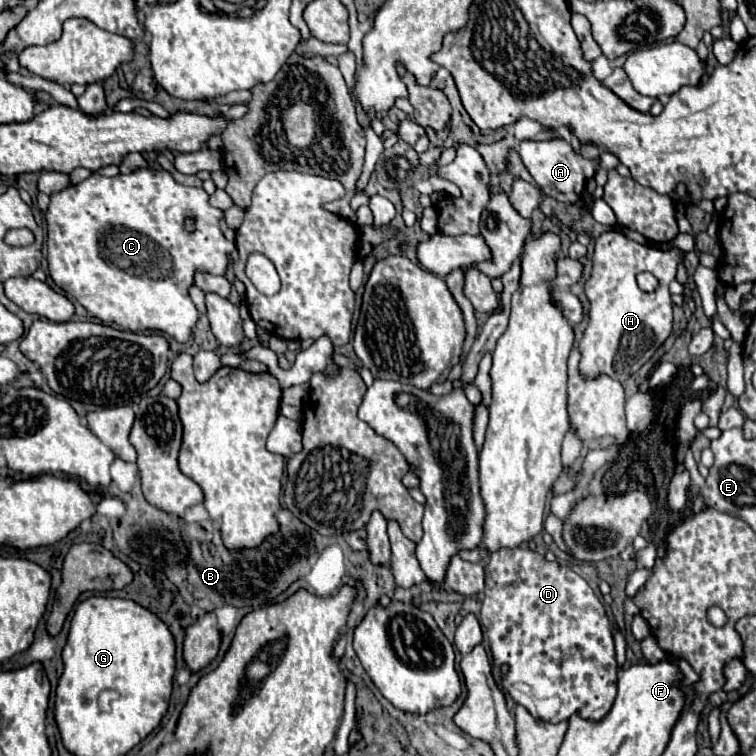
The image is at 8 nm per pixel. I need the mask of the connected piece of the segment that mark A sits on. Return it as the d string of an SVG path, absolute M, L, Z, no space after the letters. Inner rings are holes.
M551 139L551 141L521 141L519 155L537 181L537 185L553 199L561 203L575 203L575 195L581 195L585 181L595 175L599 169L599 161L589 161L581 155L577 155L573 149L569 149L569 143L563 139Z

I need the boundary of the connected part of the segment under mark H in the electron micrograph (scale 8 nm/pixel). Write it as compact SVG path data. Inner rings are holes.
M605 231L601 237L595 241L595 253L593 253L593 271L591 277L585 281L585 295L589 299L589 327L585 329L585 335L579 343L581 349L581 373L583 375L601 375L607 373L609 377L617 379L623 383L629 375L639 371L651 357L653 353L663 345L663 341L671 335L673 331L673 303L669 284L675 279L677 267L681 261L683 253L677 247L663 251L659 247L651 245L641 245L637 241L631 241L625 237L621 231ZM637 271L651 271L659 279L659 287L651 293L641 291L635 275Z

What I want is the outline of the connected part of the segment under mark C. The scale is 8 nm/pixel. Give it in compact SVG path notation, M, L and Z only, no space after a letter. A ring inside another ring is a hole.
M139 169L133 175L117 175L117 177L103 177L101 173L95 171L91 177L87 177L79 185L67 187L59 193L53 193L49 209L45 213L45 219L47 219L48 273L59 289L63 289L67 295L75 297L93 317L97 317L101 323L105 323L109 327L127 329L127 331L145 331L145 329L163 331L171 337L175 337L181 343L185 343L191 337L191 331L193 331L197 317L199 317L199 313L197 313L197 309L195 309L195 305L193 305L193 301L187 293L187 287L193 283L195 271L207 271L207 273L213 273L213 275L223 275L228 264L228 256L231 251L236 249L235 242L227 240L221 233L223 211L209 205L209 195L203 189L179 185L167 171L155 171L155 169ZM187 219L193 221L193 231L185 229Z

